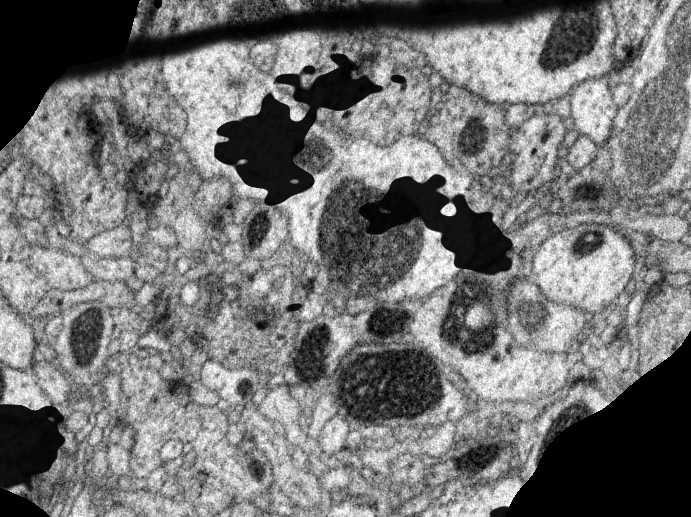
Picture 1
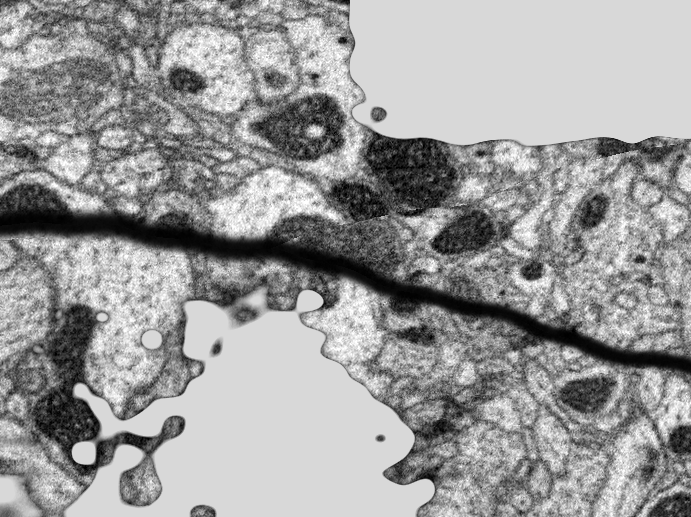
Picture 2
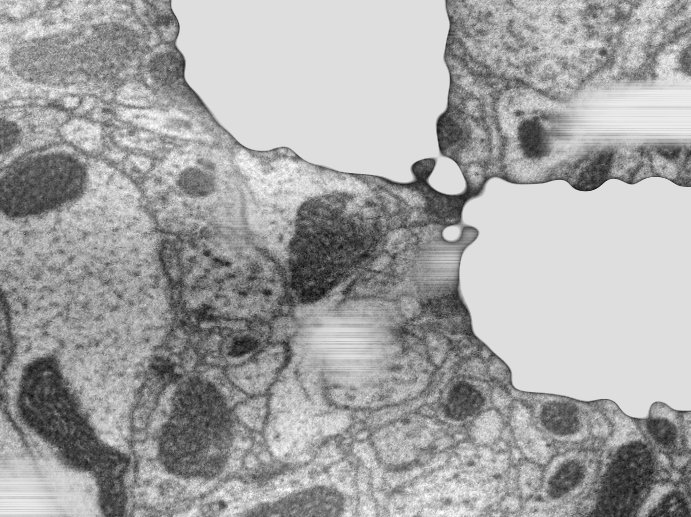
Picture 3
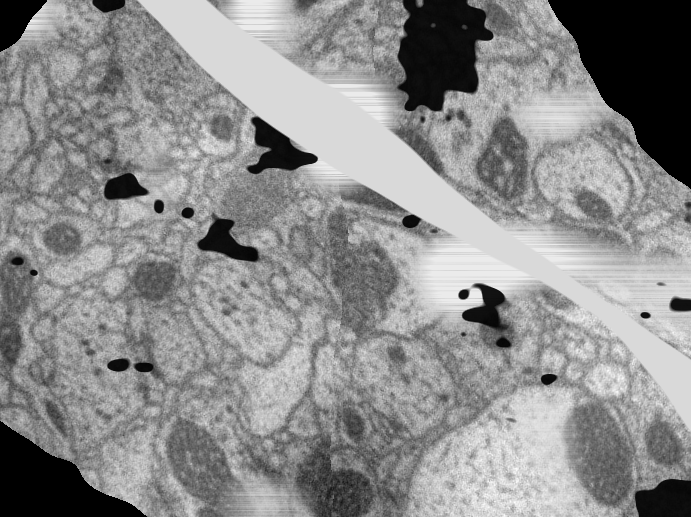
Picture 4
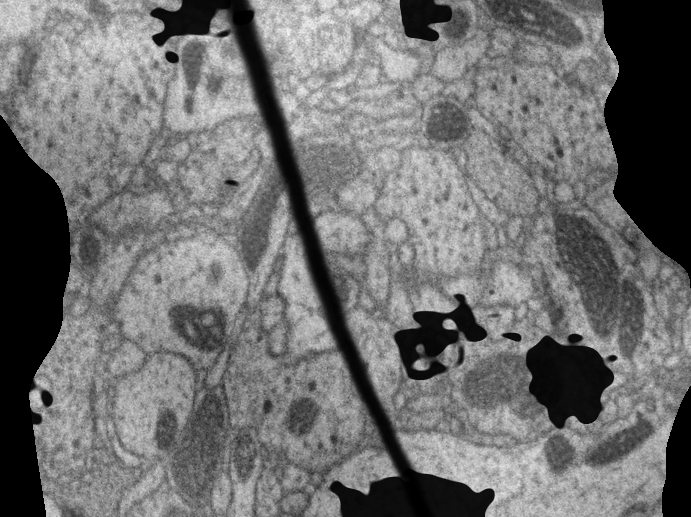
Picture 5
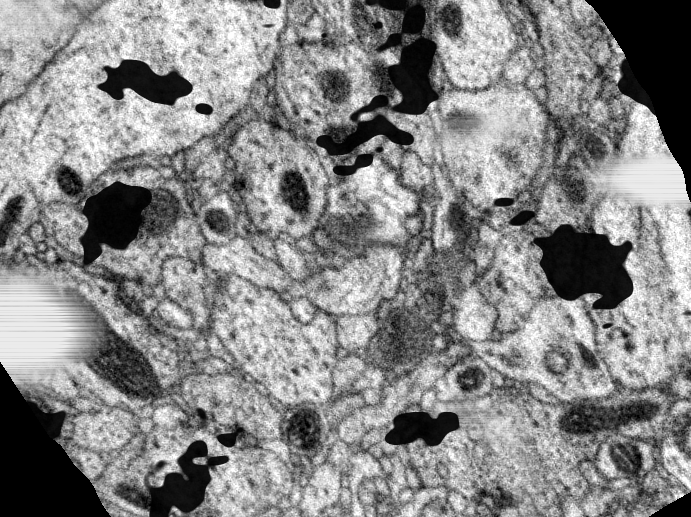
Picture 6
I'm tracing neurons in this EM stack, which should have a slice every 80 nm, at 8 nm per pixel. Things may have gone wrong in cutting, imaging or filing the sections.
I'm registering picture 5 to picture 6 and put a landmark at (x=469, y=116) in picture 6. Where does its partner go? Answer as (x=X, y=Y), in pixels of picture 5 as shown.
(x=193, y=333)

